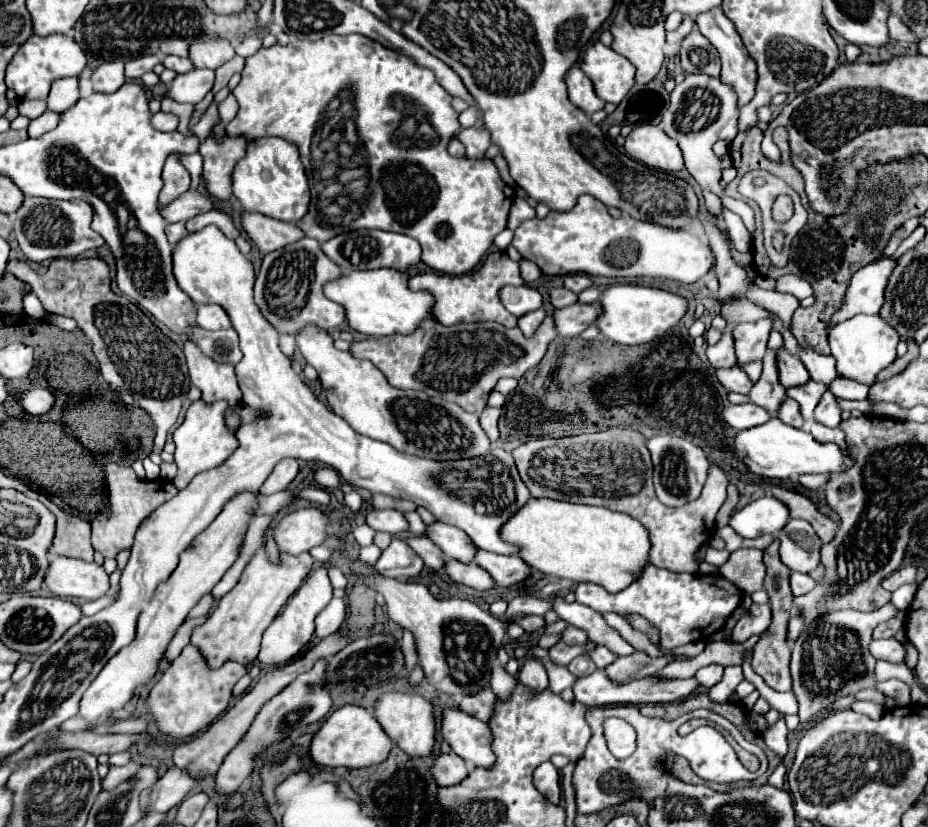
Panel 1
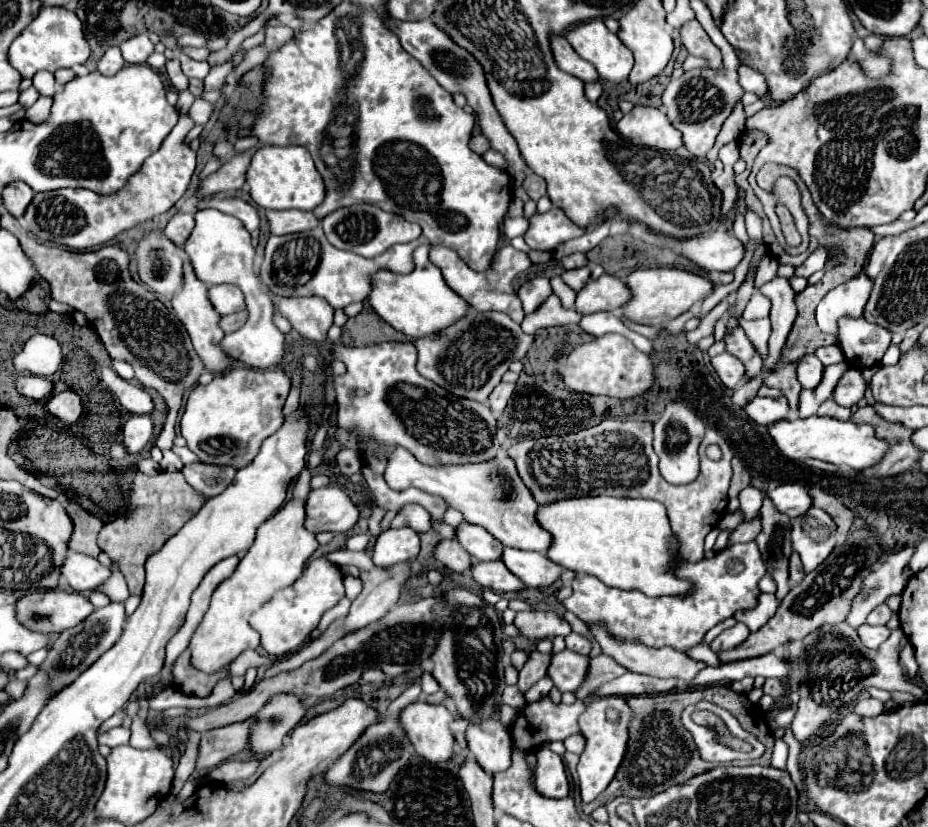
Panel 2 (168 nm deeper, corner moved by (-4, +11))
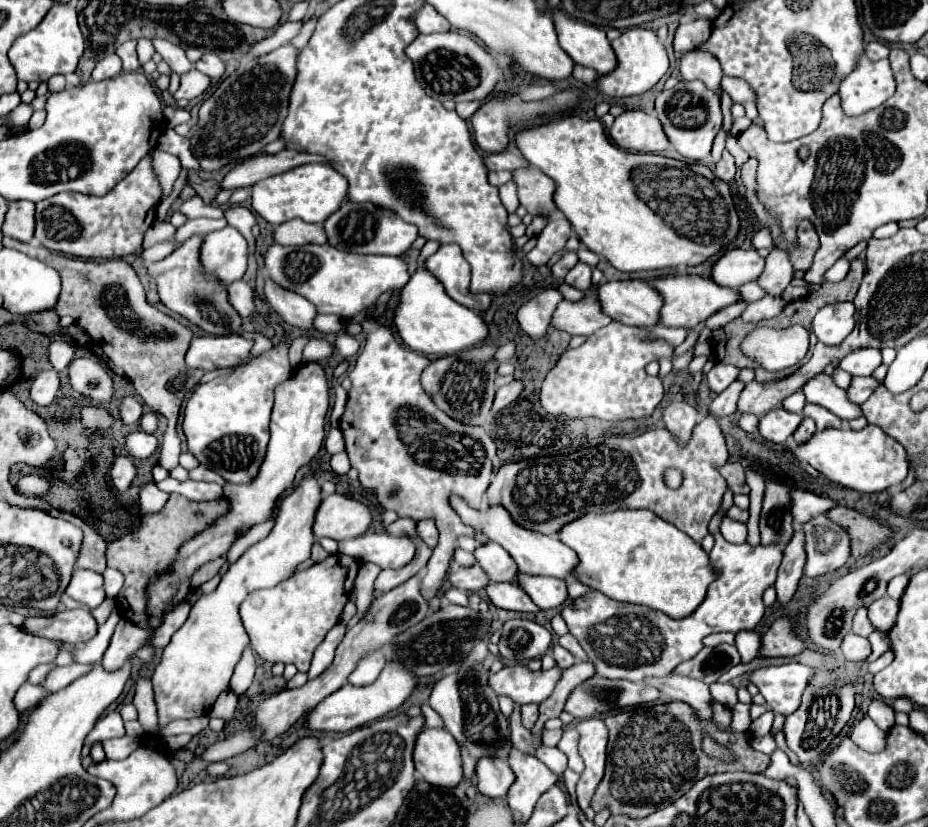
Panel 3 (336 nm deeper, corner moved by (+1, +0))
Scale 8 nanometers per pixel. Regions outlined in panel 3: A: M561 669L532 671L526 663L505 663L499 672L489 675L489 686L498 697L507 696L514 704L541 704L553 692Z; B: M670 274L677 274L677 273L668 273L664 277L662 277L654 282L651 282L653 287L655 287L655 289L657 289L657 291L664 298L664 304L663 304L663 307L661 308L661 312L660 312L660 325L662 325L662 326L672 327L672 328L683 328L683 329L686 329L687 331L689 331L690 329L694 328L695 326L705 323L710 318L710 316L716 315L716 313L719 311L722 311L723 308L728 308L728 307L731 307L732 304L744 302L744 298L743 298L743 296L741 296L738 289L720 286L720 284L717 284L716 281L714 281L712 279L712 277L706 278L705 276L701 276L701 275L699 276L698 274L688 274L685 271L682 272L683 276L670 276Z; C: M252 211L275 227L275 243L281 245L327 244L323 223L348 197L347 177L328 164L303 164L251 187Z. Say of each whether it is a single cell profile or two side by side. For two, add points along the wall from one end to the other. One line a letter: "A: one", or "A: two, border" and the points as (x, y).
A: one
B: one
C: two, border (322, 223), (304, 221), (299, 217), (294, 217), (275, 227)

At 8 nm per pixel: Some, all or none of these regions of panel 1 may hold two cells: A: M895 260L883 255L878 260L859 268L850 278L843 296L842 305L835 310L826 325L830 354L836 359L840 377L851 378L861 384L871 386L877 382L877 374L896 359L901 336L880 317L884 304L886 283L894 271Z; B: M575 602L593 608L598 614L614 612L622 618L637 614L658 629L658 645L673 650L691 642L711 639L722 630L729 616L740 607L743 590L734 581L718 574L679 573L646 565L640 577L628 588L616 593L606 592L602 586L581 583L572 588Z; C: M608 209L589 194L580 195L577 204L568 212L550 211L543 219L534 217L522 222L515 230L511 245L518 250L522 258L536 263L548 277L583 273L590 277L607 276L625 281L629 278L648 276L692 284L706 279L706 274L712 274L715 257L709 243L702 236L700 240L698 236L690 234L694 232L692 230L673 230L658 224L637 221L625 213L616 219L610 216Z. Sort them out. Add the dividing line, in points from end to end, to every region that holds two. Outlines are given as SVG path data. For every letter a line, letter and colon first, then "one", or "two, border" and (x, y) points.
A: two, border (878, 314), (858, 313), (839, 321), (828, 331)
B: one
C: one

